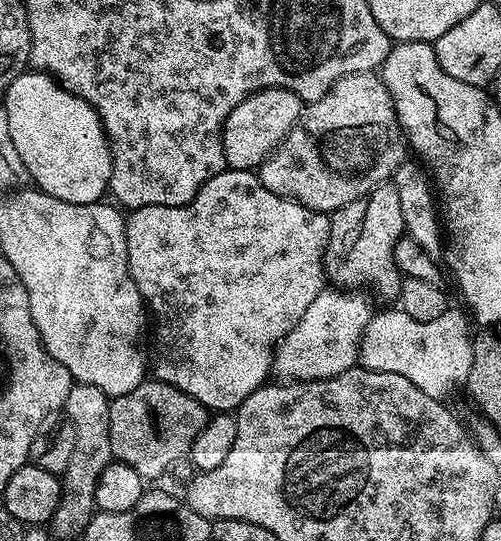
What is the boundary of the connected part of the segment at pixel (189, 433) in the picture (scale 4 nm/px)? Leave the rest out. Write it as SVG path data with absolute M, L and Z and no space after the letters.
M146 380L139 384L139 388L110 401L111 452L116 461L135 468L135 472L139 472L141 478L152 480L152 478L159 477L160 474L168 475L173 465L188 455L195 436L199 436L206 421L207 411L203 404L199 404L199 400L179 392L179 388L169 386L165 382Z

